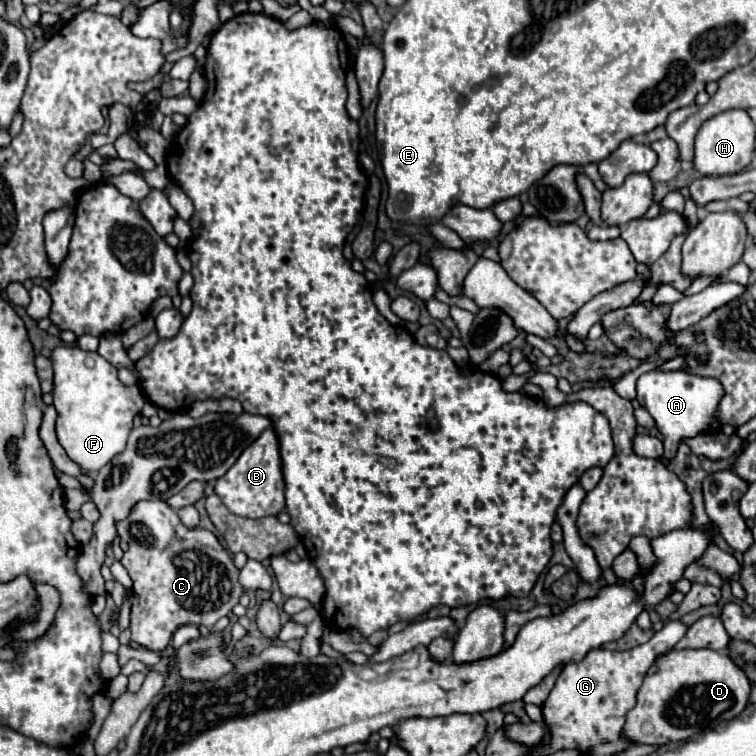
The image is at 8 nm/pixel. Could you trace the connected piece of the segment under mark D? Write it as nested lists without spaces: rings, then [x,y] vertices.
[[[714,649],[668,651],[656,659],[638,691],[636,707],[626,715],[622,737],[630,743],[666,745],[690,739],[722,721],[738,717],[750,699],[752,681],[730,659]]]

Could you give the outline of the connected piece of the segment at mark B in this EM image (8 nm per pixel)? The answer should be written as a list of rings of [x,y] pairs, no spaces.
[[[266,429],[240,457],[238,461],[222,475],[214,485],[216,495],[222,503],[240,517],[266,517],[278,515],[284,511],[284,479],[282,479],[282,461],[278,451],[278,439],[272,429]]]

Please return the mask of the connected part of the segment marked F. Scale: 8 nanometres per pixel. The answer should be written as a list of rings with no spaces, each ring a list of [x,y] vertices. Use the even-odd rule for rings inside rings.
[[[60,345],[52,351],[54,407],[58,411],[56,433],[68,457],[84,471],[100,471],[114,455],[126,447],[134,415],[148,401],[142,387],[126,387],[118,379],[118,369],[98,353],[82,351],[78,345]]]

